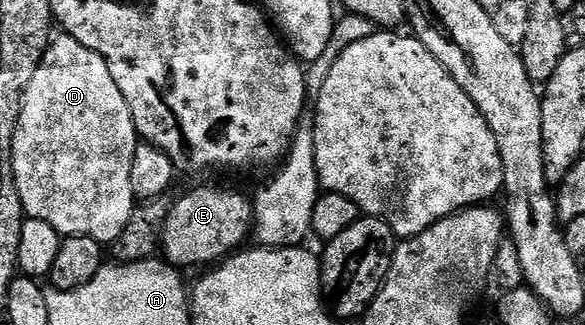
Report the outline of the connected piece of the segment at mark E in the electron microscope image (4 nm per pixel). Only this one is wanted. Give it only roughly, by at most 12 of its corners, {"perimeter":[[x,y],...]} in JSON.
{"perimeter":[[203,186],[174,199],[161,254],[218,264],[252,237],[254,205]]}

